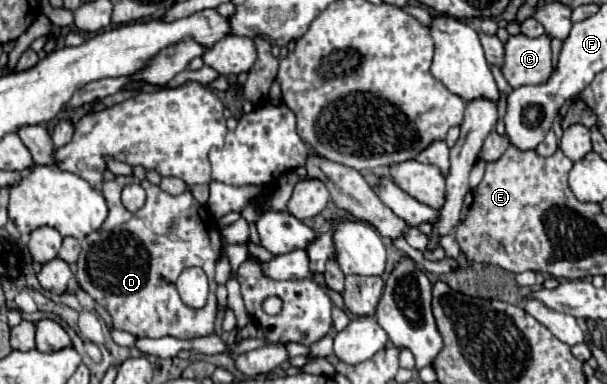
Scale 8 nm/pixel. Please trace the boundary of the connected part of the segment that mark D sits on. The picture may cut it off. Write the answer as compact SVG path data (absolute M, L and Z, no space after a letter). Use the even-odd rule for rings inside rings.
M116 177L114 181L102 183L102 195L108 203L108 217L98 231L90 233L82 241L82 253L78 259L78 271L76 279L78 285L98 303L102 305L114 321L114 329L128 331L136 337L178 337L178 339L190 339L190 337L204 337L214 333L214 317L216 317L216 281L214 281L214 265L218 257L222 255L222 237L220 229L216 227L212 215L192 197L190 191L184 191L182 195L170 195L162 191L158 185L152 185L150 181L140 181L140 185L146 191L146 203L136 213L126 211L126 207L120 201L120 193L124 185L134 183L134 177ZM186 267L202 267L208 275L210 283L210 297L204 309L190 309L182 303L176 291L176 279Z

